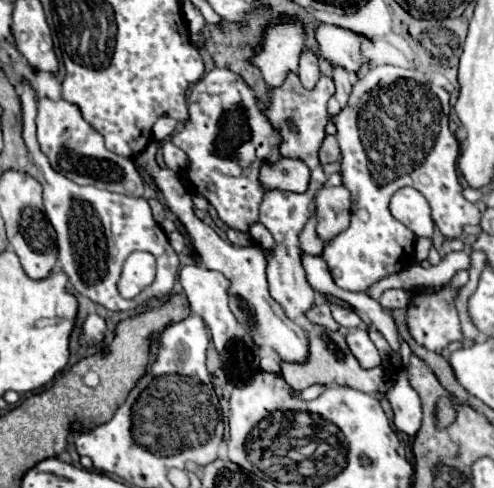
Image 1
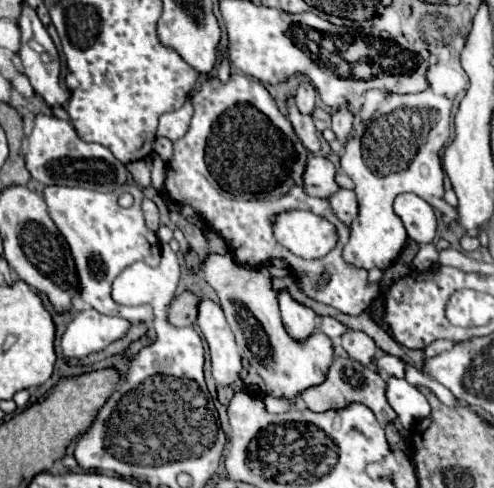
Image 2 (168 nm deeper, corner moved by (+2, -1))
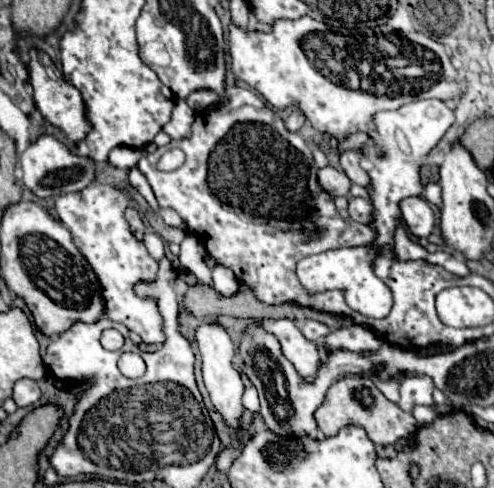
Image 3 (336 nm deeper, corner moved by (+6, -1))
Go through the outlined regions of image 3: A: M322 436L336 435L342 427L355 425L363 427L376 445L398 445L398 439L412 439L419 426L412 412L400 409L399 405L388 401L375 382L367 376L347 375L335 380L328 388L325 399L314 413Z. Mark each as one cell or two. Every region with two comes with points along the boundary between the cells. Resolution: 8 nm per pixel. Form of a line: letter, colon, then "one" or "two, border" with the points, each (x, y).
A: one

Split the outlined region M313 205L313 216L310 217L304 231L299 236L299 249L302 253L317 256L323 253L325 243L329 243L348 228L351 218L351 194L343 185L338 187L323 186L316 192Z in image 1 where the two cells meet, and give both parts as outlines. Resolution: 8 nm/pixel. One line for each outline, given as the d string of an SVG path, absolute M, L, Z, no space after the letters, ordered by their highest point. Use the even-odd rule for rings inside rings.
M323 186L316 192L313 205L316 233L324 243L329 243L348 228L351 218L351 194L345 186Z
M313 215L306 223L304 231L300 233L299 249L301 249L302 253L317 256L323 253L324 246L325 243L323 239L319 238L319 234L316 233L316 218L315 215Z

